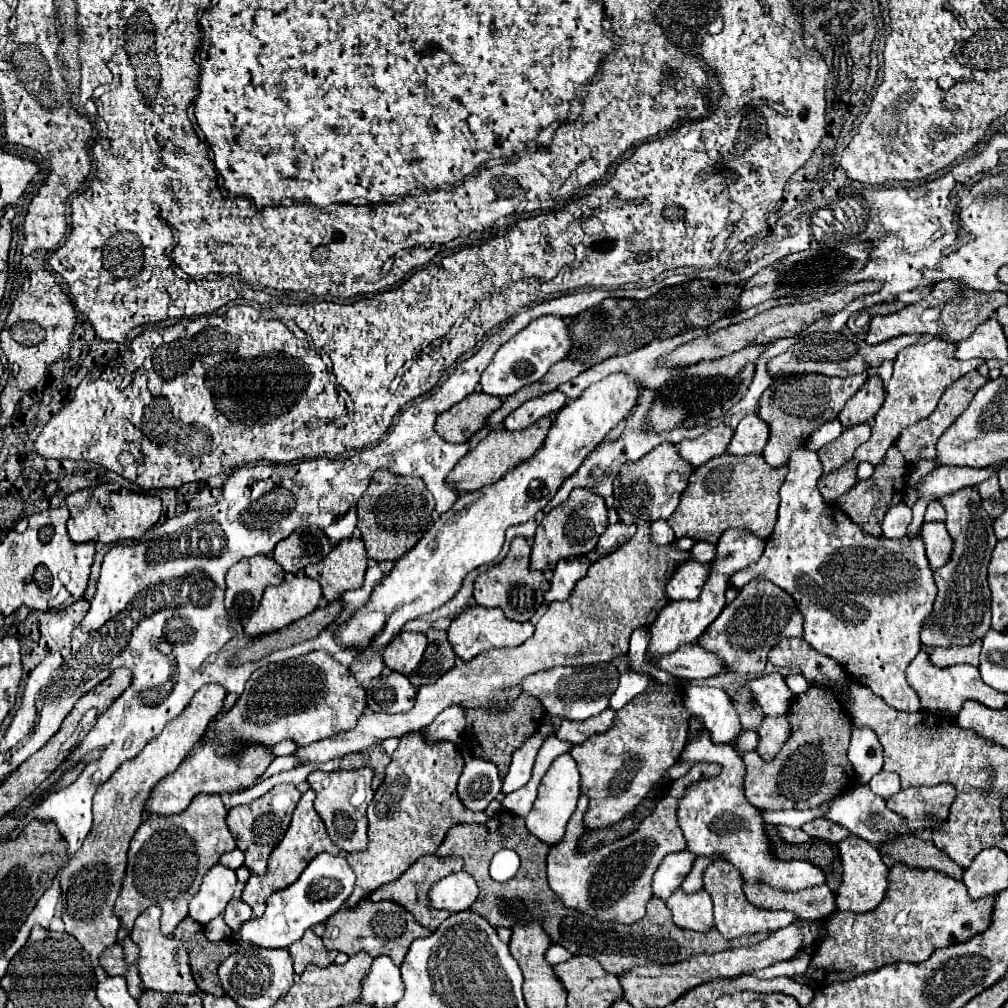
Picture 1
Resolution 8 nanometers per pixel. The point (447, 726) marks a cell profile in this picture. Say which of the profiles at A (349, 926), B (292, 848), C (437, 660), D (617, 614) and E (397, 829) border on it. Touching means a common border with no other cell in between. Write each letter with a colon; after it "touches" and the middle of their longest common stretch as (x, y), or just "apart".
A: apart
B: apart
C: apart
D: touches (443, 710)
E: touches (438, 740)

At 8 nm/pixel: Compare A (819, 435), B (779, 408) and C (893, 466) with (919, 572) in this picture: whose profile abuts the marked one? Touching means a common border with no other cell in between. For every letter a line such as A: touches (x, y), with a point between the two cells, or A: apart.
A: touches (810, 448)
B: touches (791, 453)
C: touches (855, 521)

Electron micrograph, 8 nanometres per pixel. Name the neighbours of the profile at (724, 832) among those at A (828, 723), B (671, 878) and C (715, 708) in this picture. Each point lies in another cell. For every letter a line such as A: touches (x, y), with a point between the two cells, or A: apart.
A: touches (744, 786)
B: touches (692, 853)
C: touches (712, 738)

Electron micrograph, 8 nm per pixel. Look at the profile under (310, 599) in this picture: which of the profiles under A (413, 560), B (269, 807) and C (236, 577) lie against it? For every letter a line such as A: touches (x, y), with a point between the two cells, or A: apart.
A: apart
B: apart
C: touches (260, 600)

